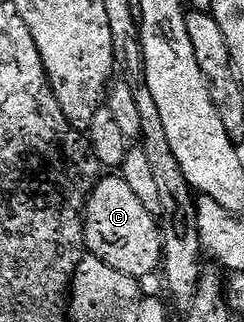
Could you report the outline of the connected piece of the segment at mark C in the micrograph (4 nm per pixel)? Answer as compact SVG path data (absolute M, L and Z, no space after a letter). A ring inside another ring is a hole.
M109 173L97 180L85 206L86 250L113 269L136 279L156 272L163 261L163 239L158 220L147 209L120 174Z

